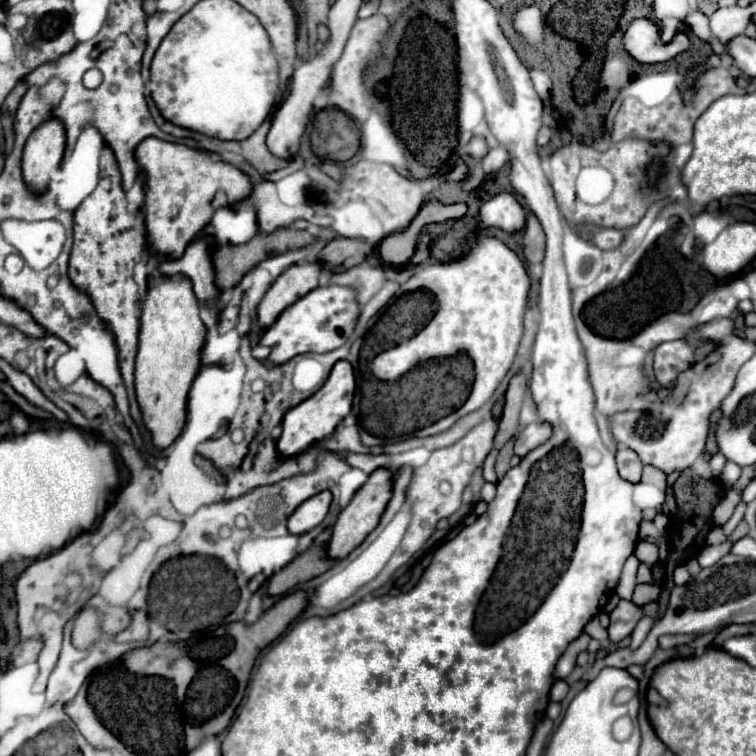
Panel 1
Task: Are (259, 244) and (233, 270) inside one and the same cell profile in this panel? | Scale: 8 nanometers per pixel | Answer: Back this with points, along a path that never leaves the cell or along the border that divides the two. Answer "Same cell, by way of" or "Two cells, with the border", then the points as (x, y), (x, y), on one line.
Same cell, by way of (248, 259)

